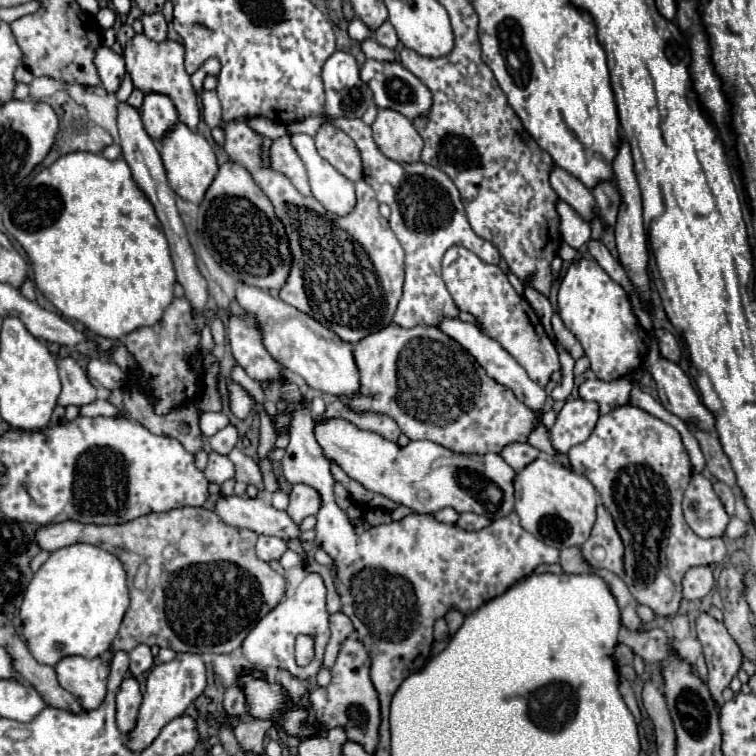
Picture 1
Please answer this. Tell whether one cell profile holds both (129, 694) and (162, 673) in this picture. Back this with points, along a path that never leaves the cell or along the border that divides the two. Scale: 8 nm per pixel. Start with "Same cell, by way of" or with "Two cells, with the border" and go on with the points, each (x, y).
Two cells, with the border (124, 735), (127, 734), (127, 732), (133, 730), (133, 728), (135, 727), (138, 718), (138, 711), (140, 705), (142, 704), (142, 682)

